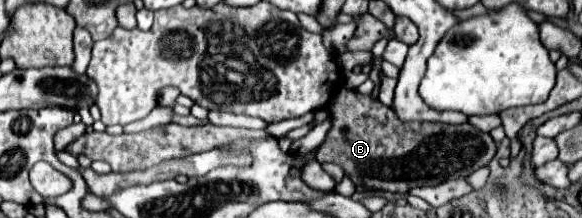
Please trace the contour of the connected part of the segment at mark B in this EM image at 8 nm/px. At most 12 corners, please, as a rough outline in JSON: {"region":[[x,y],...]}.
{"region":[[341,89],[317,151],[387,193],[467,177],[497,153],[471,123],[407,123]]}

